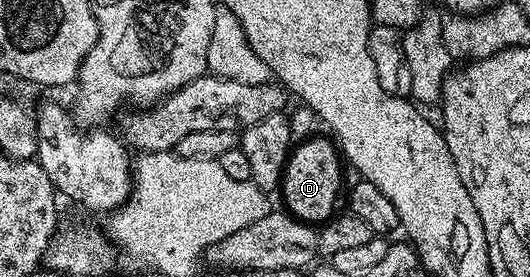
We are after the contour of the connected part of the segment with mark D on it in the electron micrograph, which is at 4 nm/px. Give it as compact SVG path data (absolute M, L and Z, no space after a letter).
M331 138L308 139L293 146L288 163L284 166L282 192L288 214L296 216L302 223L323 225L333 218L337 210L336 198L340 195L340 163L342 155Z

